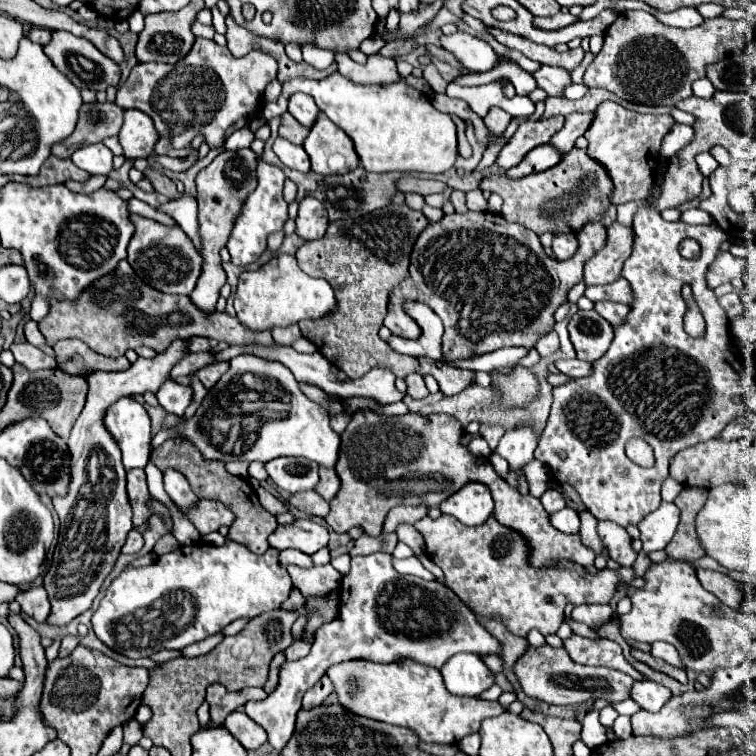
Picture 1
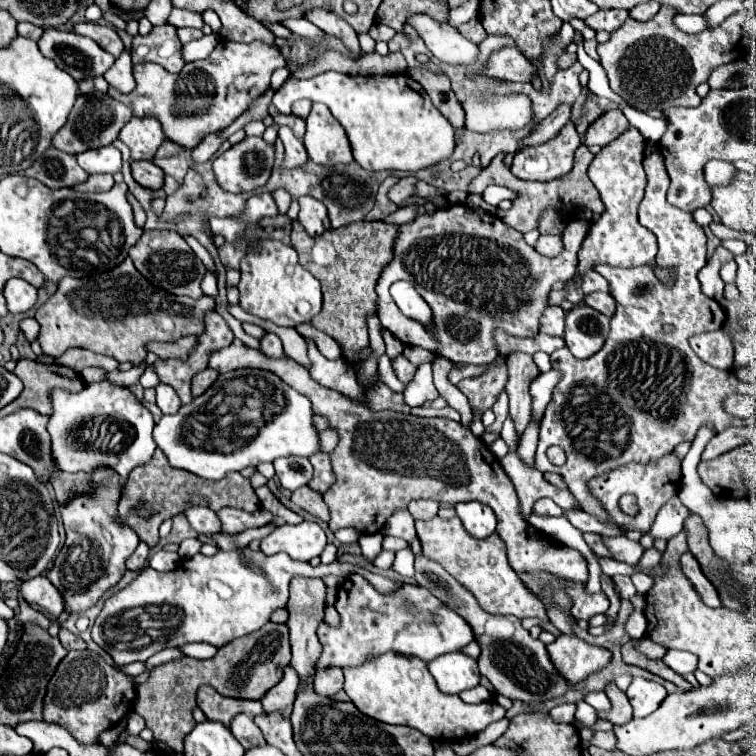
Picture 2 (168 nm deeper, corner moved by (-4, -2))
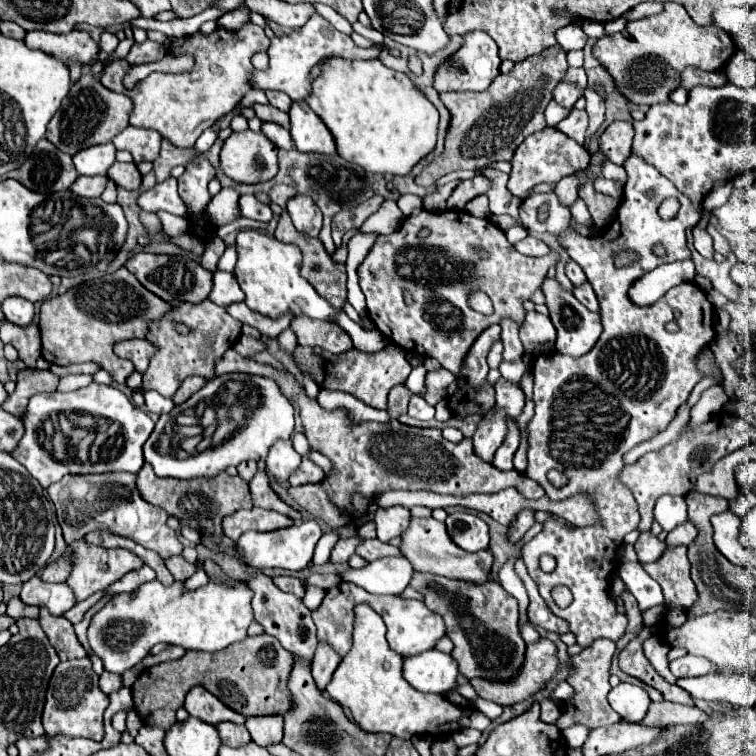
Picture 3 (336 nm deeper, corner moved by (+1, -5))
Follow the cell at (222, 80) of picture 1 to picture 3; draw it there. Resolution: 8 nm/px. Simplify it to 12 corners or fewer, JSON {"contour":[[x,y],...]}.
{"contour":[[256,24],[186,38],[196,66],[124,86],[100,82],[132,98],[130,124],[178,148],[230,112],[270,40]]}

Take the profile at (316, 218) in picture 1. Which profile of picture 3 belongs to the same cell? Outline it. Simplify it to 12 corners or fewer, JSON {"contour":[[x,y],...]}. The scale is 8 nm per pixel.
{"contour":[[310,196],[290,198],[286,210],[298,232],[316,238],[322,212]]}

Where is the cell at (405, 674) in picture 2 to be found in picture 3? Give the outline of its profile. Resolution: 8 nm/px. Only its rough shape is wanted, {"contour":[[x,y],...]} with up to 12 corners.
{"contour":[[356,608],[354,646],[326,692],[364,730],[402,740],[490,718],[402,676],[384,620]]}

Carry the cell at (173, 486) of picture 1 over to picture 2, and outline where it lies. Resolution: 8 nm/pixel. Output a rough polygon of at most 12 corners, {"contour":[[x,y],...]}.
{"contour":[[207,507],[185,511],[191,527],[201,535],[223,531],[219,517]]}

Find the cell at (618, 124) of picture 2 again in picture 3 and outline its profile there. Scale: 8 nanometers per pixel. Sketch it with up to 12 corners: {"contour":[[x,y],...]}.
{"contour":[[612,122],[600,134],[600,152],[614,164],[630,156],[634,128]]}

